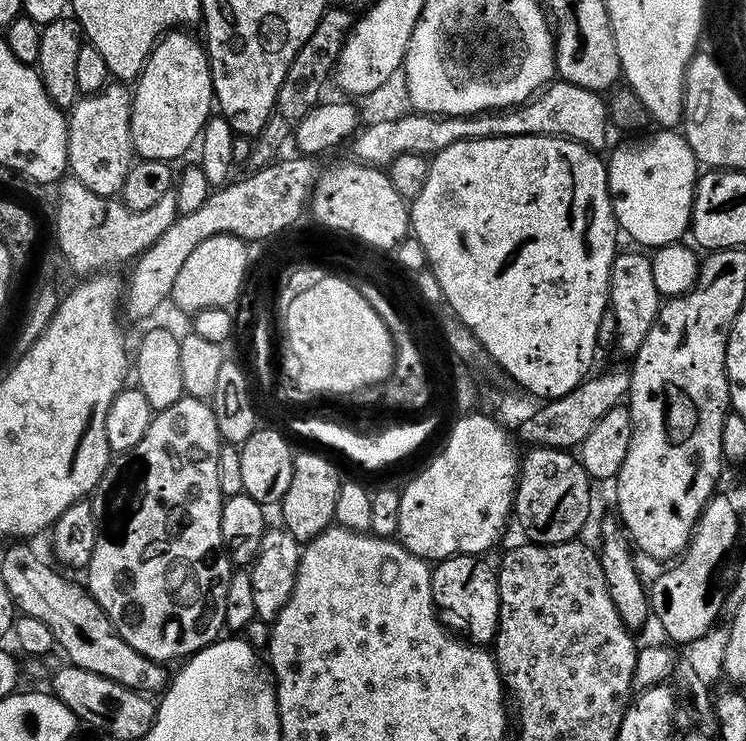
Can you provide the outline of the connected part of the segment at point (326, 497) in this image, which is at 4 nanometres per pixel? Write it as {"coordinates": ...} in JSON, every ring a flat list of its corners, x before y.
{"coordinates":[[297,451,292,458,290,486,280,499,278,511,283,527,299,542,312,540,333,527,336,515,334,506,338,502,338,490,342,483,342,475,320,452]]}

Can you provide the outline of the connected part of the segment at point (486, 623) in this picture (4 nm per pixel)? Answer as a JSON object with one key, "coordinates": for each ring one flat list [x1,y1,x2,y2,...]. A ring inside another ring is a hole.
{"coordinates":[[476,554,448,556,432,568,432,597,443,623,453,629,464,628,463,635,481,646,495,641,496,627,500,624,496,574,497,569]]}

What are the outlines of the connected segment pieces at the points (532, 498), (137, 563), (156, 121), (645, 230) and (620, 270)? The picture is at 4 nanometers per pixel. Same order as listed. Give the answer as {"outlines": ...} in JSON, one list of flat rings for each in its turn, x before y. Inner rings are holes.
{"outlines":[[[533,445,521,457,520,477,516,483,513,500,514,520,524,531,523,539,534,544,561,544,577,539,588,524,592,512,592,487,594,481,582,466,582,462,571,451,543,445]],[[184,396,174,406,166,406,166,410,156,412,152,417,146,434,142,434,142,442,128,452,113,455,108,461,108,469,102,474,99,484,96,485,94,495,91,497,92,509,96,515,98,538,94,538,94,554,90,554,90,562,86,569,86,587,90,595,102,606,106,618,114,626,114,630,138,654,147,660,169,662,168,660,183,661,202,650,207,644,221,639,226,625,226,590,234,571,234,565,228,558,228,550,222,538,222,506,226,497,218,490,218,454,222,447,218,418,214,418,211,403,199,400,193,396]],[[188,30,165,32,152,47,152,53,146,58,144,69,134,81,132,93,132,113,130,114,130,134,132,151,142,160,166,160,176,162,179,156,193,151,199,141,200,131,214,112,212,94,212,71,208,65,205,45,191,36]],[[660,128,650,136,624,142,613,150,606,163,612,209,623,233,652,250,679,243,687,235,700,165,681,131]],[[617,251,610,266,610,278,608,279,610,311,614,314,616,323,615,347,621,348,628,358,635,357,642,342,646,342,646,334,650,334,650,326,654,326,662,303,658,286,654,286,651,255,643,256,643,251,636,251,638,252]]]}

